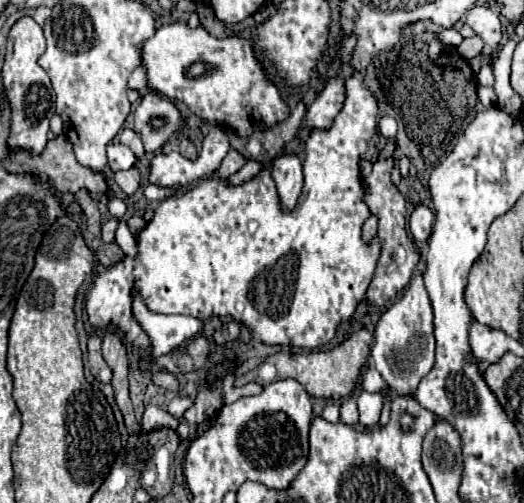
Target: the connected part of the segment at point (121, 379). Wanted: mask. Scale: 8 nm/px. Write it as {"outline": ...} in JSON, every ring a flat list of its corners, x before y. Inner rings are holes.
{"outline":[[107,332,103,338,103,358,113,370,113,392,115,392,115,402,125,418,127,428,141,428,141,424,135,420,133,406,129,400,129,390,127,390,127,348,123,344,123,338,115,332]]}

